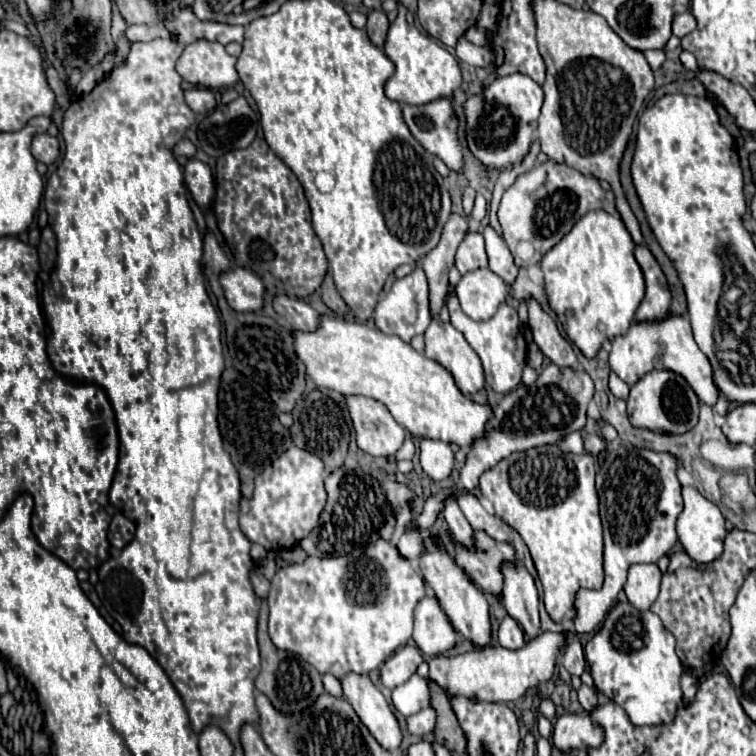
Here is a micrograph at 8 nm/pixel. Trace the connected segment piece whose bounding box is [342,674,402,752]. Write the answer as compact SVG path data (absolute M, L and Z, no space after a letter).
M348 674L348 678L342 680L342 688L350 706L376 742L384 750L396 752L402 744L402 728L382 692L370 682L368 676L358 674Z

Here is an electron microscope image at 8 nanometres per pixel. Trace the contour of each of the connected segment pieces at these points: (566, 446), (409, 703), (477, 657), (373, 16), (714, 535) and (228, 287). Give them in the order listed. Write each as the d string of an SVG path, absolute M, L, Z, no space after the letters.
M580 432L566 434L564 438L560 438L560 440L556 442L556 446L558 446L562 452L572 452L572 454L582 454L582 452L584 452L584 442L582 442Z
M414 674L408 682L404 682L398 688L392 690L394 708L398 712L402 712L404 716L414 716L422 708L428 708L430 700L432 700L432 696L430 696L430 680L420 678L418 674Z
M542 632L520 650L492 646L488 650L470 650L466 654L444 658L434 656L428 660L428 678L448 690L448 696L480 698L482 702L510 702L524 696L526 690L554 678L558 656L568 644L566 632Z
M370 12L368 14L368 24L366 24L366 32L372 40L374 46L382 48L384 46L384 40L386 40L386 34L388 34L388 18L384 12Z
M686 486L682 490L682 498L684 498L684 510L678 516L676 522L676 532L678 532L678 540L684 546L686 554L696 562L696 564L710 564L716 558L722 556L724 550L724 538L726 538L726 520L720 512L720 508L706 500L696 488Z
M236 268L224 272L220 276L220 284L226 292L226 300L230 308L236 312L256 312L262 310L266 298L266 284L260 276L252 274L252 270Z

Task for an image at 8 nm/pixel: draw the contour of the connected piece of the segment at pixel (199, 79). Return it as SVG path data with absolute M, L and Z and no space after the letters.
M198 40L186 46L176 70L186 82L212 90L234 86L240 80L236 58L230 56L222 44L208 40Z

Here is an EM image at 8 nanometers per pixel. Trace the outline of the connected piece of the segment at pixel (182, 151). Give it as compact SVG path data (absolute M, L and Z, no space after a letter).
M188 139L181 140L176 146L174 146L175 156L185 156L191 158L197 151L196 146Z

